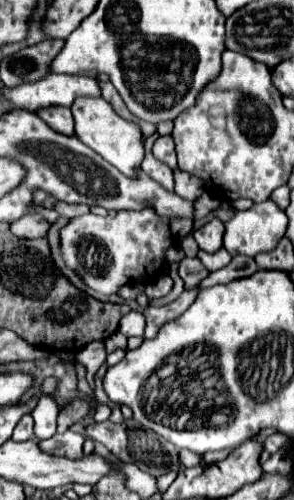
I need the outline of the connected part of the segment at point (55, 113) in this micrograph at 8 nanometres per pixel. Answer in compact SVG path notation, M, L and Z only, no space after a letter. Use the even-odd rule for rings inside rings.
M47 106L47 108L37 110L37 114L53 130L57 130L61 134L67 134L67 136L73 134L73 130L71 130L71 110L69 108L63 108L63 106Z

